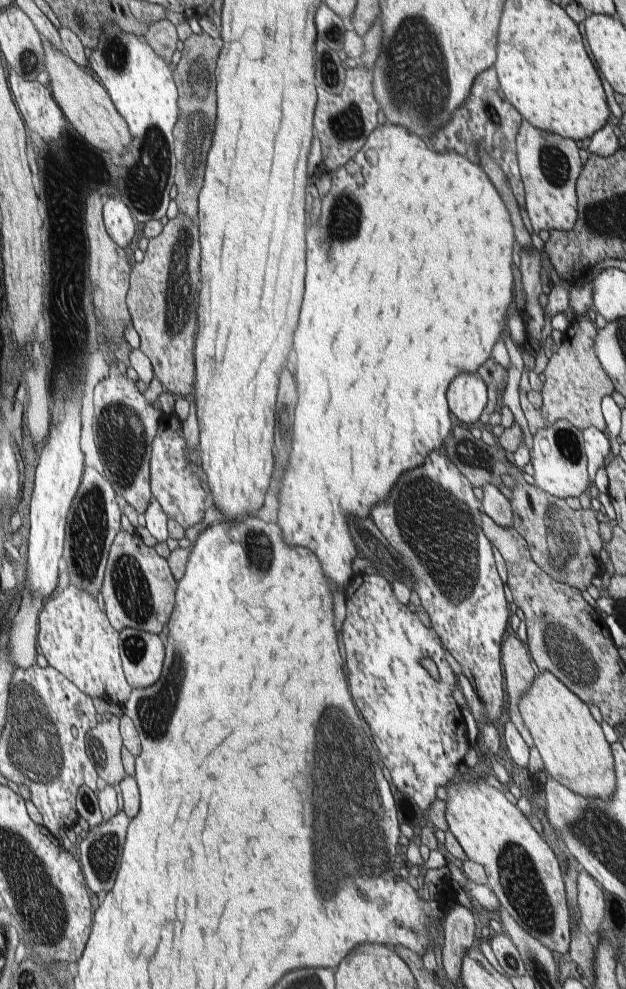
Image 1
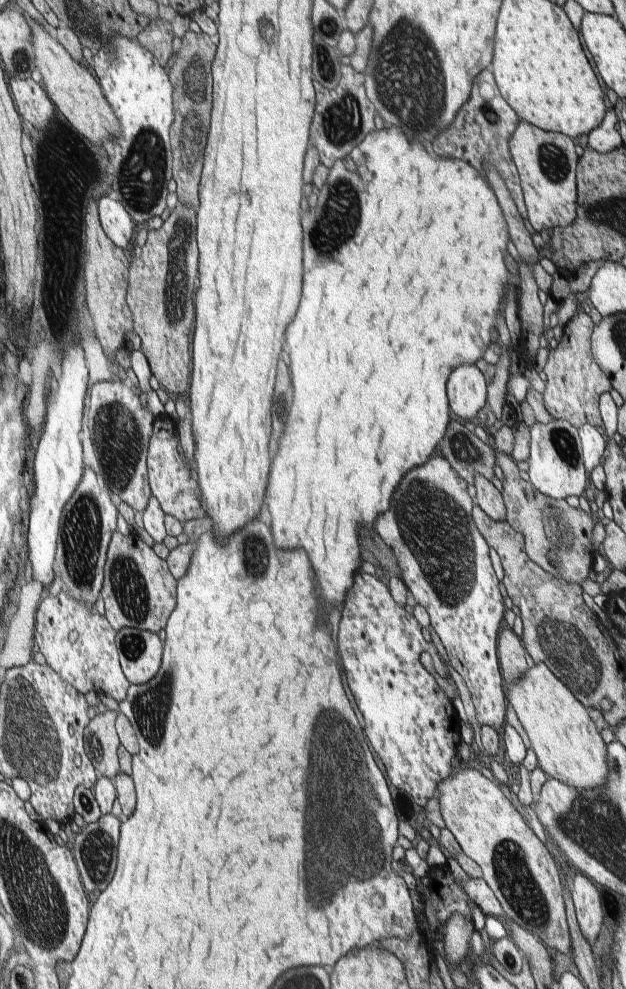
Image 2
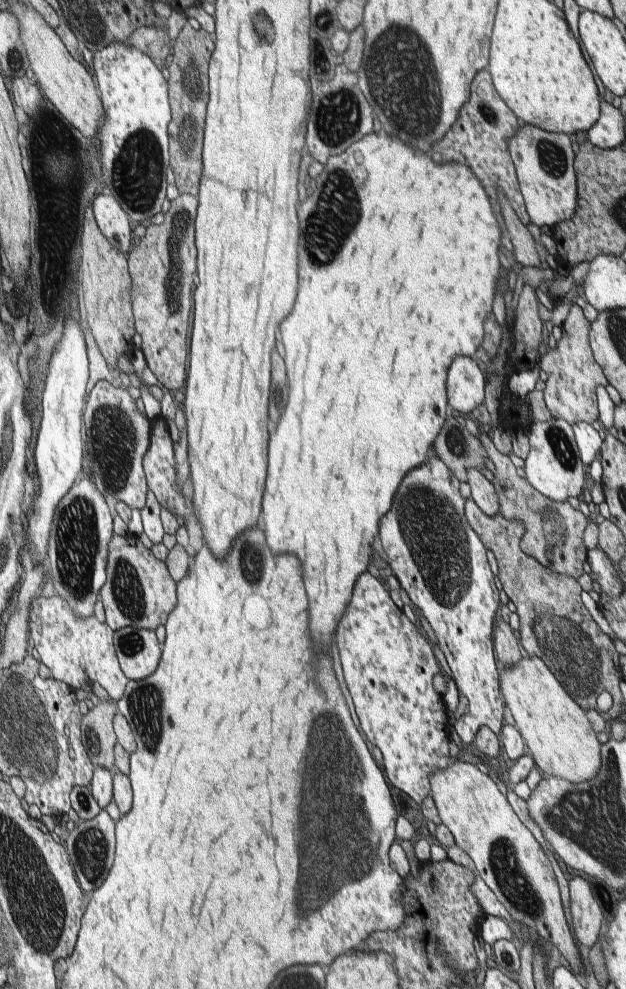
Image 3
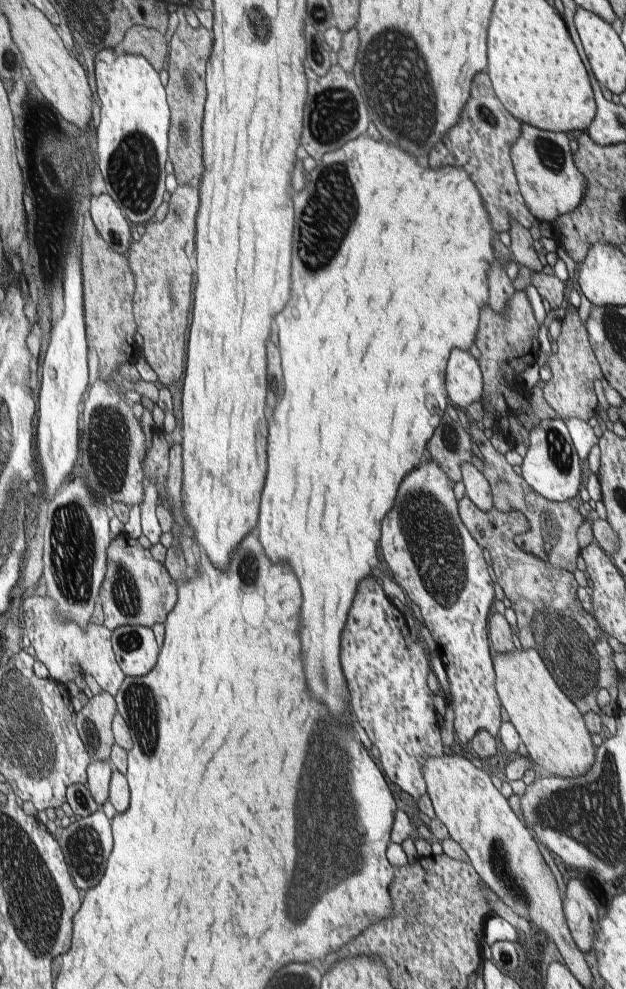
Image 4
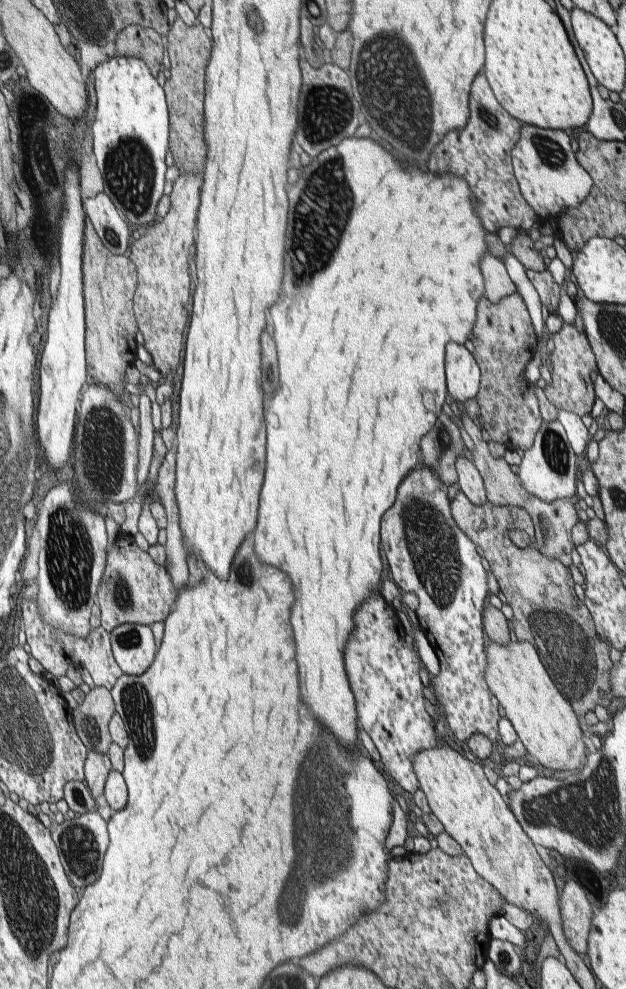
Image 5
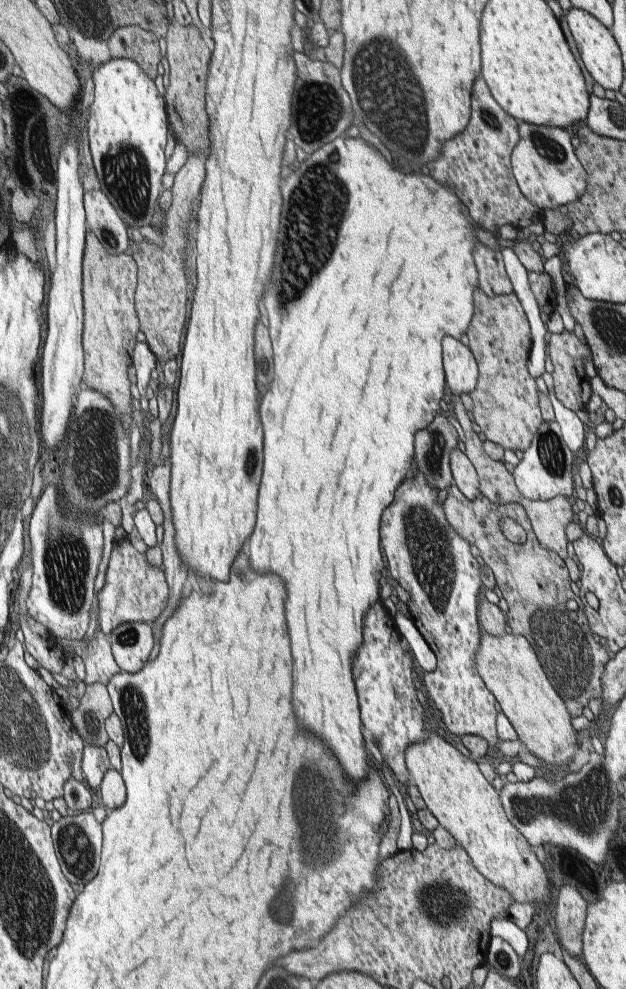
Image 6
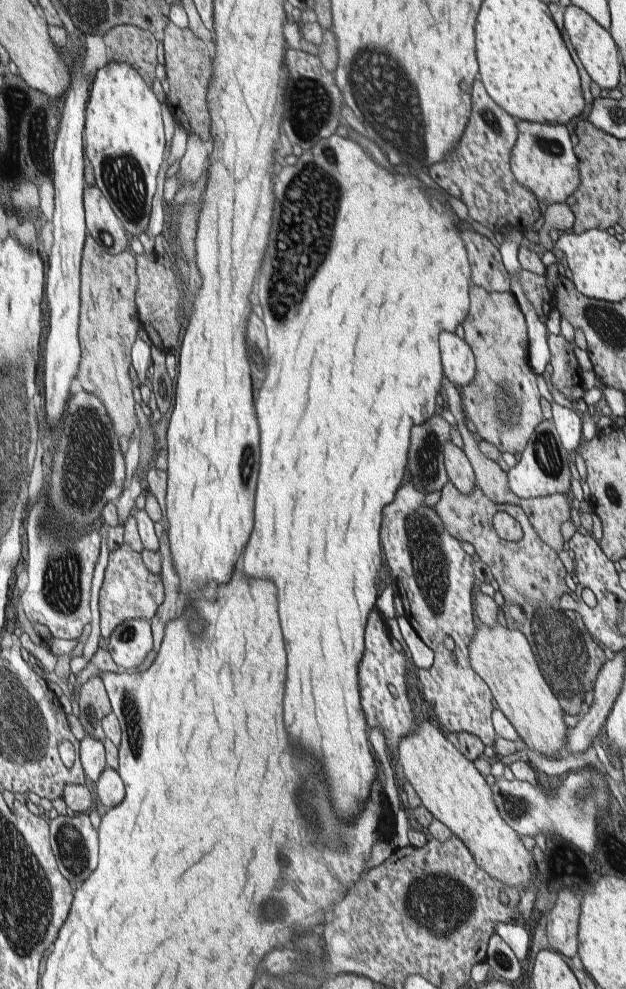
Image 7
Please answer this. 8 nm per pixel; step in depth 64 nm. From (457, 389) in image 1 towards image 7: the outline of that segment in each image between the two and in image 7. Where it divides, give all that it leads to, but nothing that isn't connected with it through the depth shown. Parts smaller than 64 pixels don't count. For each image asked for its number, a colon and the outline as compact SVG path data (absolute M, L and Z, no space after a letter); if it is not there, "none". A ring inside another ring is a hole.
2: M459 364L447 382L447 400L451 402L453 418L469 420L483 408L485 402L485 376L475 364Z
3: M457 356L451 362L447 374L447 402L453 408L455 416L463 416L475 406L483 404L485 384L487 378L473 358Z
4: M451 350L447 362L447 396L451 408L461 414L473 400L483 396L483 374L479 362L465 350Z
5: M447 344L447 392L449 398L461 406L467 398L477 398L481 370L477 356L469 354L461 344Z
6: M443 338L443 370L447 370L447 386L459 396L461 392L473 392L477 388L479 368L475 354L469 346L463 346L455 338Z
7: M441 332L439 350L441 350L443 376L447 382L455 384L457 388L475 382L475 354L469 342L457 338L451 332Z

